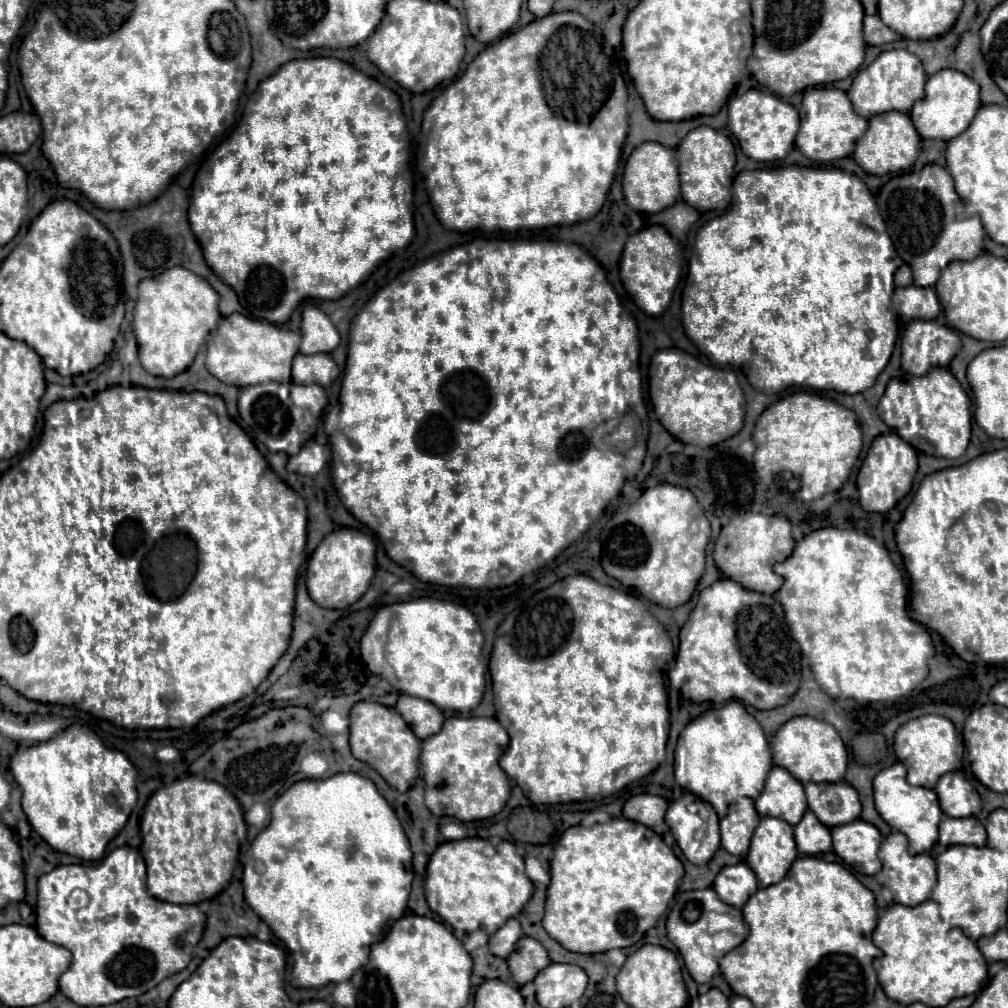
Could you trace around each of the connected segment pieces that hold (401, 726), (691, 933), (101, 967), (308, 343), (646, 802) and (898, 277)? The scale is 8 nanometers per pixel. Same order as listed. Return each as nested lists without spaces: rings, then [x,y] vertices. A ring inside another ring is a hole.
[[[366,700],[356,702],[350,710],[350,748],[354,758],[370,764],[398,792],[406,792],[418,778],[420,740],[394,708]]]
[[[712,888],[682,892],[676,898],[676,902],[668,914],[668,920],[666,920],[668,938],[680,950],[690,976],[698,984],[710,982],[712,976],[718,972],[720,958],[742,942],[742,936],[734,936],[734,934],[746,934],[746,930],[748,930],[748,926],[742,918],[734,918],[734,912],[738,912],[738,910],[734,906],[728,906],[722,900],[718,900],[718,896]],[[708,920],[710,920],[710,926],[708,926]],[[716,932],[722,932],[722,934],[716,934]]]
[[[122,846],[94,864],[58,866],[38,880],[38,924],[36,930],[48,942],[60,944],[72,952],[70,968],[60,976],[58,986],[78,1006],[104,1006],[124,998],[140,996],[164,978],[184,970],[192,958],[192,948],[198,944],[206,916],[198,906],[180,906],[162,902],[146,890],[146,864],[138,850]]]
[[[306,306],[302,312],[302,354],[314,354],[314,352],[332,352],[340,344],[340,334],[336,326],[330,322],[330,318],[316,306]]]
[[[640,794],[640,796],[632,796],[624,804],[624,818],[646,824],[648,828],[652,828],[662,836],[668,832],[668,826],[664,822],[666,808],[668,808],[668,802],[664,798],[654,794]]]
[[[904,264],[904,266],[900,266],[898,270],[896,270],[896,274],[894,274],[894,284],[896,286],[910,286],[914,280],[912,280],[912,272],[910,272],[910,268]]]

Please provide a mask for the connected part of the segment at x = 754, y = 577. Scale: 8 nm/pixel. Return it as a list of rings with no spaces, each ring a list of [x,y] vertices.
[[[746,512],[734,516],[720,532],[714,544],[714,562],[718,570],[730,578],[738,580],[744,588],[762,594],[774,594],[782,586],[782,578],[774,574],[772,566],[790,558],[794,548],[794,538],[790,532],[790,522],[784,516],[766,516],[756,512]]]

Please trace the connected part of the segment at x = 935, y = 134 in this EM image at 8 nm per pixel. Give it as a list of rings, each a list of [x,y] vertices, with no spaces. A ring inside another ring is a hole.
[[[940,70],[932,74],[926,82],[926,98],[918,100],[910,112],[910,118],[922,138],[936,138],[936,140],[952,140],[954,136],[962,134],[970,120],[974,118],[976,110],[980,108],[980,88],[978,84],[958,70]]]

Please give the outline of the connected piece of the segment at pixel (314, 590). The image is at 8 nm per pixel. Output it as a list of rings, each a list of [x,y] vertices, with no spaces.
[[[338,528],[318,544],[308,562],[308,594],[322,608],[346,608],[360,600],[362,594],[368,590],[374,570],[374,540],[356,528]]]

